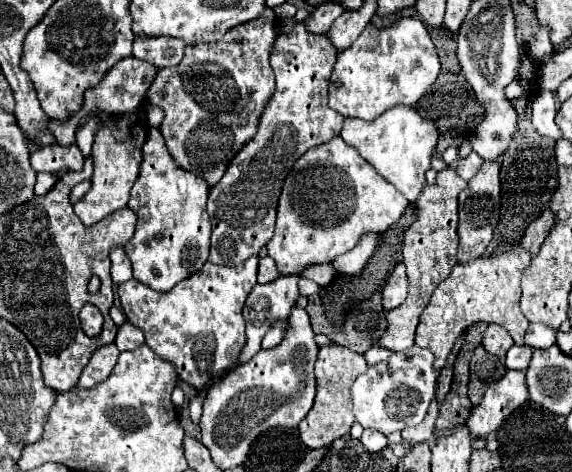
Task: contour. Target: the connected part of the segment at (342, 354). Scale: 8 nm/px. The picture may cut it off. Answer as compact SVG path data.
M321 347L319 359L315 363L315 375L317 375L317 397L313 403L313 409L307 413L307 417L299 423L299 435L301 441L309 449L320 449L325 445L331 445L331 441L343 437L349 433L355 417L353 417L353 405L349 399L349 389L357 375L365 373L367 361L363 355L349 351L347 347Z

